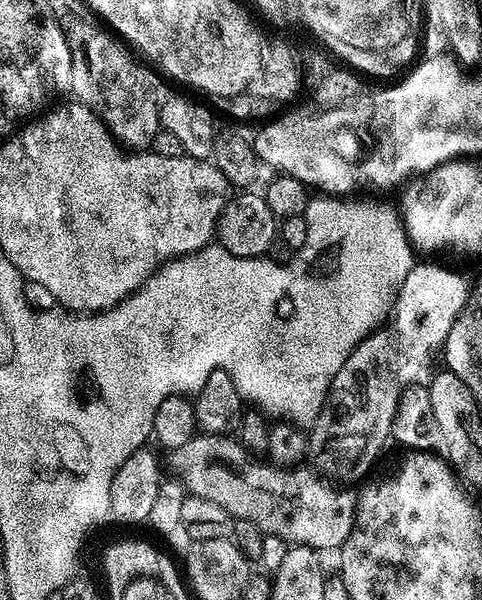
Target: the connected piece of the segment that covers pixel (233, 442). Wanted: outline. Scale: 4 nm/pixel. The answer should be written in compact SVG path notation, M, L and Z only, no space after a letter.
M203 433L197 434L186 445L182 445L182 449L171 452L170 459L172 459L172 467L176 470L175 478L179 480L182 487L188 495L194 497L200 497L202 501L212 501L214 505L220 505L222 509L226 509L226 513L230 513L235 520L241 519L242 521L250 521L250 525L258 525L258 529L263 535L273 535L283 541L283 543L289 545L295 545L297 547L311 547L313 551L317 553L323 553L323 551L335 552L344 543L346 537L350 533L352 528L352 521L354 518L354 499L350 494L347 495L347 490L336 489L340 491L331 491L325 482L319 481L309 470L306 469L285 469L283 467L277 467L275 465L269 465L264 461L255 461L250 455L248 455L246 449L242 447L240 442L235 438L222 439L218 435L203 435Z

